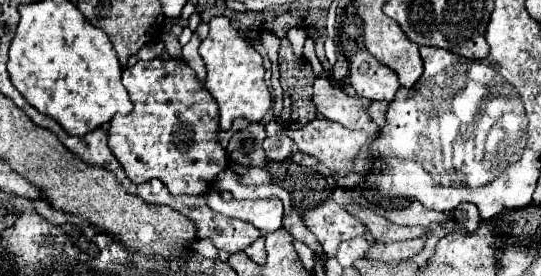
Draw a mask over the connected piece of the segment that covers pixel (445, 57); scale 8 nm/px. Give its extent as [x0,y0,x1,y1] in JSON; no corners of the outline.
[421,46,459,76]

